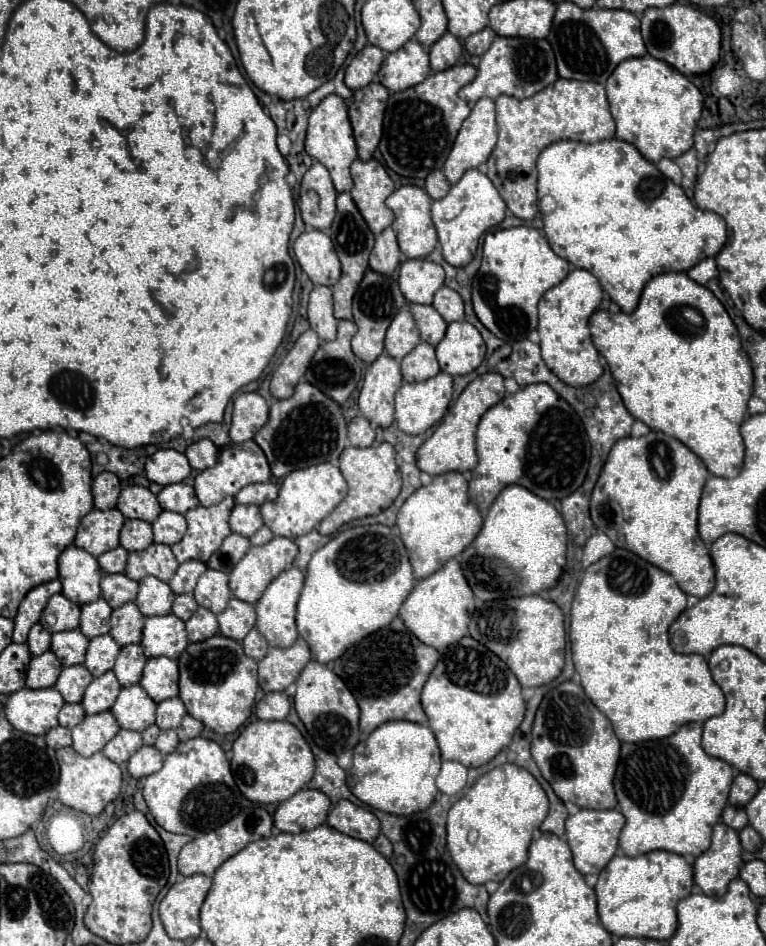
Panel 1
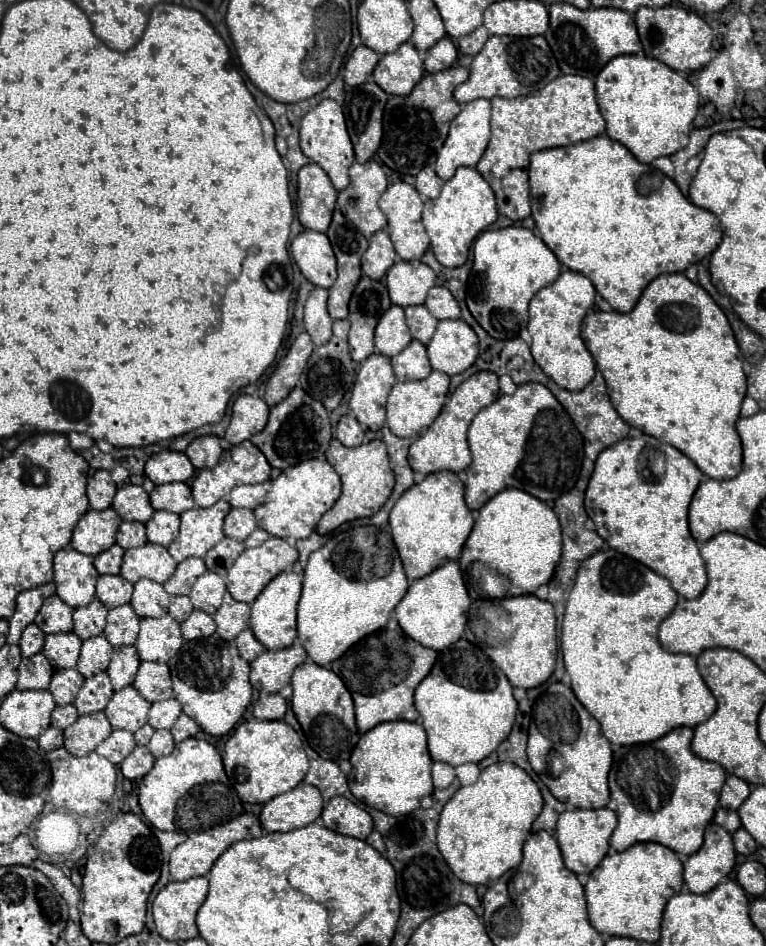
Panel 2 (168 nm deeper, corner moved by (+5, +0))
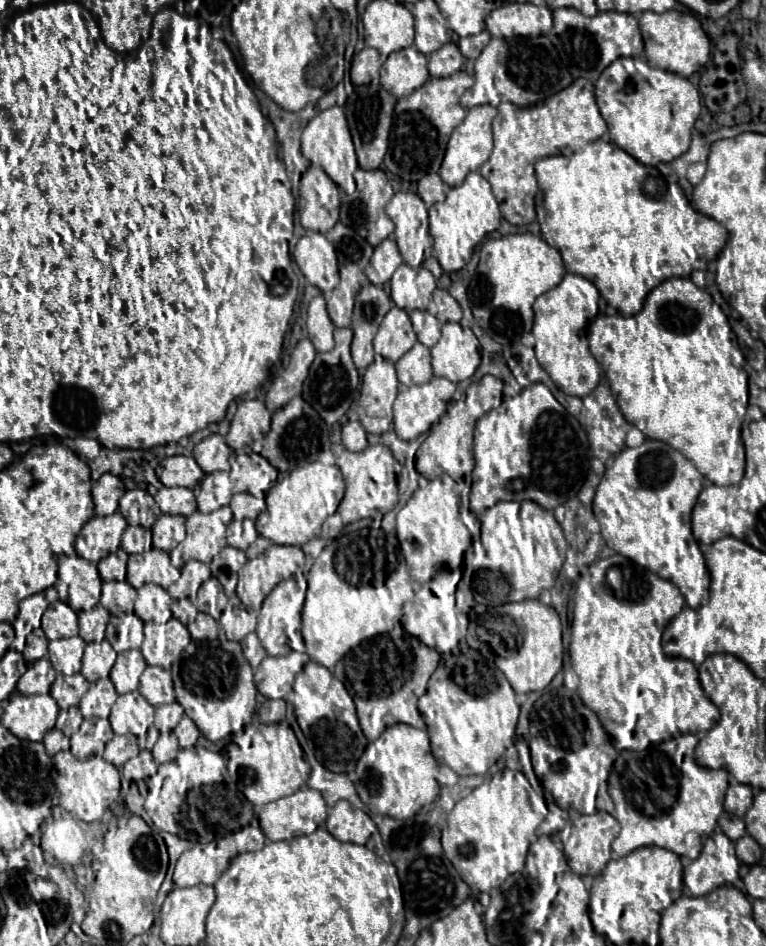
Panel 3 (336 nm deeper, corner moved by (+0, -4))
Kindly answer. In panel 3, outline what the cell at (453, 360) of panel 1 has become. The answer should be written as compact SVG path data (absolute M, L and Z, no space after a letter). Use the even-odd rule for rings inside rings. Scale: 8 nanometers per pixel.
M460 323L442 325L442 337L432 347L432 369L436 377L446 377L452 383L474 375L480 365L480 343L474 333L466 333Z

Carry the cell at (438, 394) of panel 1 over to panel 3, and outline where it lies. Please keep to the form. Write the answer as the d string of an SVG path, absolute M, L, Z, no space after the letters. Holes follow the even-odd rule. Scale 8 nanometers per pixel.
M432 377L428 383L424 385L402 385L399 383L398 395L396 401L394 401L394 431L400 439L418 439L420 435L428 433L430 427L434 423L438 423L440 415L446 411L446 405L448 401L452 399L454 391L456 391L456 385L448 379L440 379L440 377Z

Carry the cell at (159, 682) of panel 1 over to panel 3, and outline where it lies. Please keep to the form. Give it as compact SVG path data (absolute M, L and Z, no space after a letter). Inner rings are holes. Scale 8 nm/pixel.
M146 667L146 671L140 677L140 689L138 689L150 705L162 705L162 703L174 703L174 685L170 671L162 667Z

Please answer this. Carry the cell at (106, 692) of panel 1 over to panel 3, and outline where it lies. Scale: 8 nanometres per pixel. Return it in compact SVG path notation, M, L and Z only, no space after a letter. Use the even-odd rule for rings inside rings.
M100 679L90 685L86 695L80 701L80 713L84 719L88 717L108 717L118 693L110 679Z

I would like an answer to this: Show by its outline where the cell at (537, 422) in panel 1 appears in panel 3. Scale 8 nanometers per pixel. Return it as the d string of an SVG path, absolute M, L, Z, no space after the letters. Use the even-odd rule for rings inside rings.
M534 383L526 387L516 397L506 397L498 409L488 411L478 419L474 431L474 459L476 467L472 471L472 491L470 491L470 511L482 513L498 501L534 501L540 507L552 511L554 507L568 501L570 493L580 491L588 463L588 439L580 423L554 399L544 383Z

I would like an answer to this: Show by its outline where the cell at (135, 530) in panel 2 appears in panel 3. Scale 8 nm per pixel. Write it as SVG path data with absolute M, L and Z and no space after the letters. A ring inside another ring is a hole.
M128 527L124 531L122 549L126 553L142 553L144 551L144 527Z

